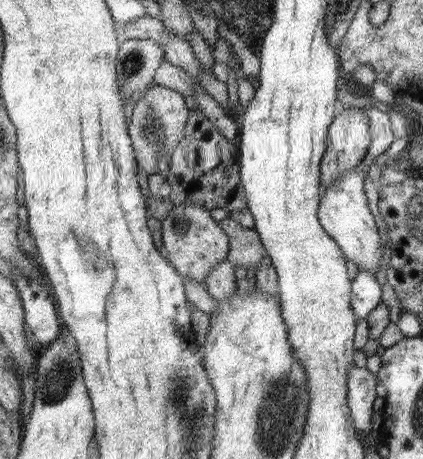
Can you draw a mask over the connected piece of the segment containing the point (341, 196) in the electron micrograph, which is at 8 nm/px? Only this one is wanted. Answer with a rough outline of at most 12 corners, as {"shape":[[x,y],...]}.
{"shape":[[361,164],[322,188],[323,230],[358,270],[382,260]]}

